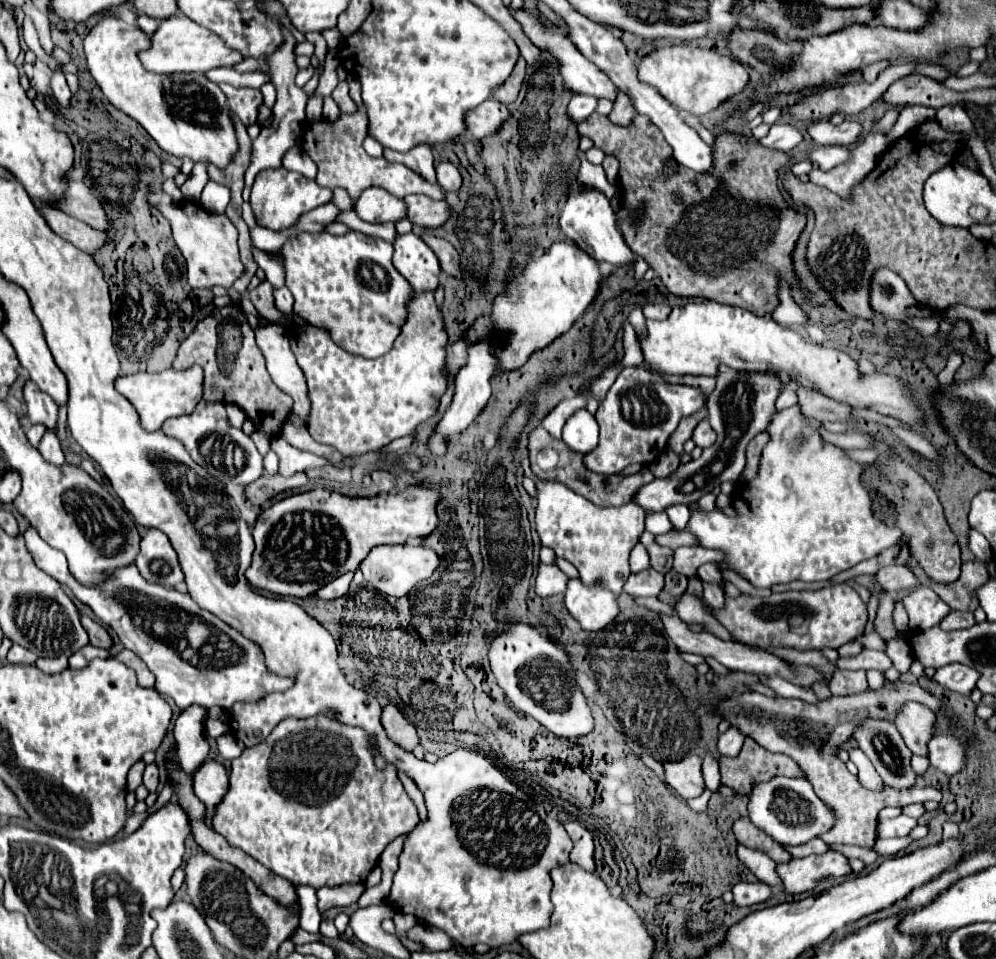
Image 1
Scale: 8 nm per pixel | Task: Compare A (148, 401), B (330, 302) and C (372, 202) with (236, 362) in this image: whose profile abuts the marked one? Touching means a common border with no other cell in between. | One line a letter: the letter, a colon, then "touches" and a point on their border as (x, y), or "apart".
A: touches (202, 371)
B: apart
C: apart

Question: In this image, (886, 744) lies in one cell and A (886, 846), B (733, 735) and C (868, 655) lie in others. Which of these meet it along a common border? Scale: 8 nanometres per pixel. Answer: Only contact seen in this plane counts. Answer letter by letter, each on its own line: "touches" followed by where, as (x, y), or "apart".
A: apart
B: apart
C: apart

